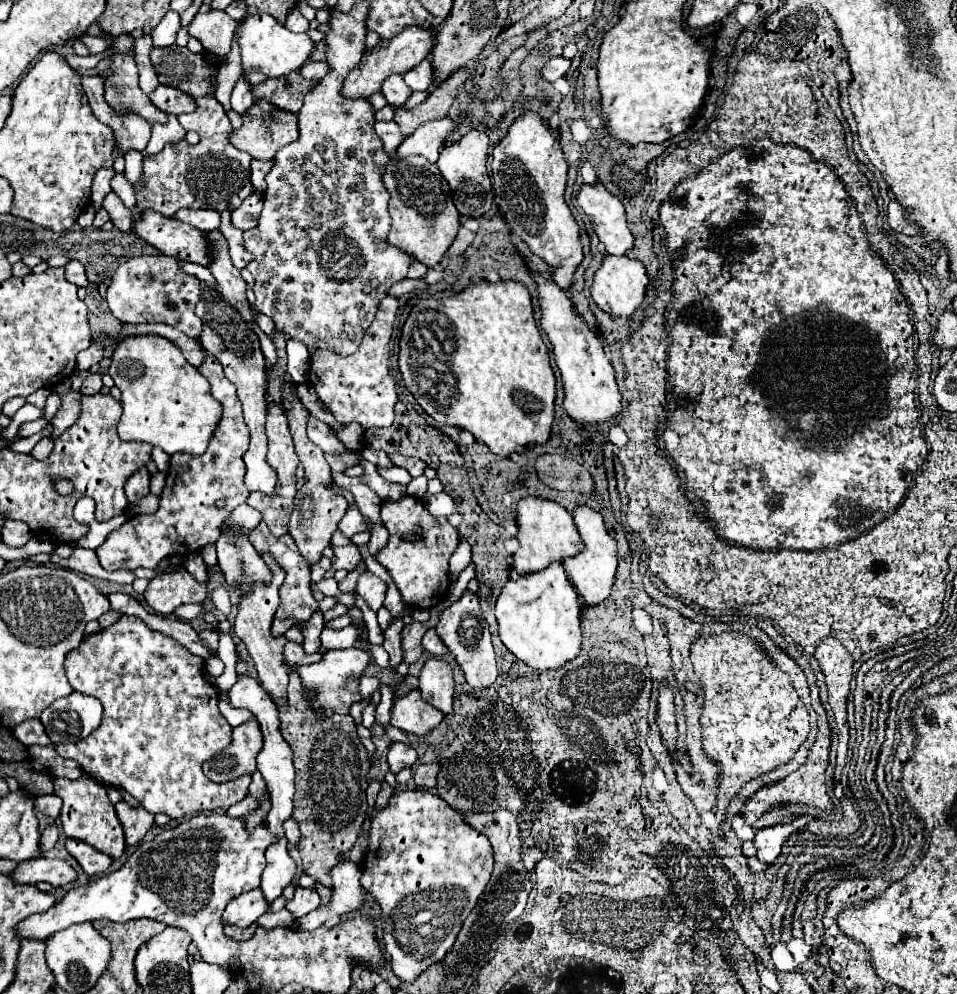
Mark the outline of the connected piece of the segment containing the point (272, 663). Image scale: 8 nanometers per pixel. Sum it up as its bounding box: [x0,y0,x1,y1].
[234,553,288,707]

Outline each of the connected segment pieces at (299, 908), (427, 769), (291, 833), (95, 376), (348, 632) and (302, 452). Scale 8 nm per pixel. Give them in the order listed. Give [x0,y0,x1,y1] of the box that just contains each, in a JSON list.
[[286,887,320,919],[412,763,438,789],[284,819,300,845],[82,373,102,395],[320,625,358,649],[282,381,348,565]]

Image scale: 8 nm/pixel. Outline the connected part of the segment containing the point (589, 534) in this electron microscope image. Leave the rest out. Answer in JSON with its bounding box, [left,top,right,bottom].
[562,505,616,605]

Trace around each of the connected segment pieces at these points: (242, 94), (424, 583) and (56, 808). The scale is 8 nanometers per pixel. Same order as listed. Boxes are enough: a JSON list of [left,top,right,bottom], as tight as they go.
[[230,75,254,113],[378,495,458,609],[36,795,62,819]]

